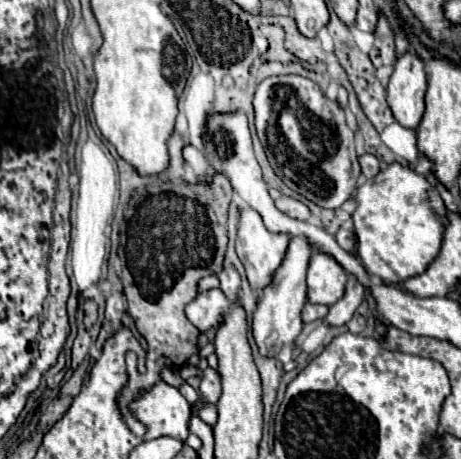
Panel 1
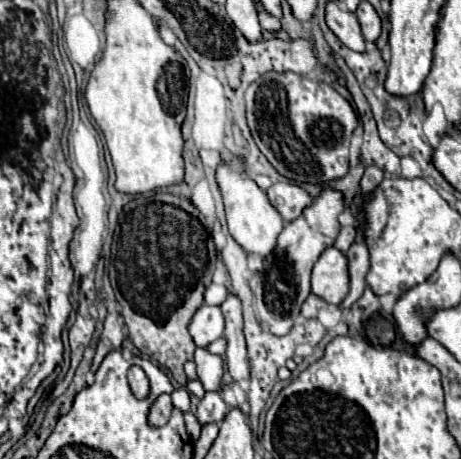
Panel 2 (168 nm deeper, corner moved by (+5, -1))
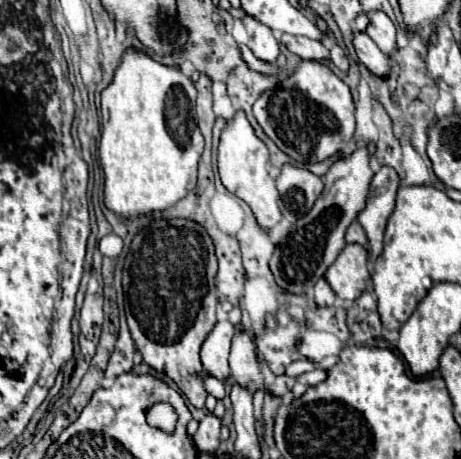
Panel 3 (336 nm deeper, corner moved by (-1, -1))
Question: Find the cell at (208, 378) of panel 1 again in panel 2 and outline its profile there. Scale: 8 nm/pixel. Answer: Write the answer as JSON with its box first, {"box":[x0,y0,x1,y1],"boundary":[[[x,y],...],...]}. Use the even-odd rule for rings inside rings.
{"box":[195,391,227,425],"boundary":[[[209,391],[201,399],[201,403],[199,403],[197,411],[195,411],[195,417],[197,417],[197,421],[201,425],[205,425],[205,423],[221,423],[225,413],[227,413],[227,405],[221,399],[221,395],[217,391],[213,391],[213,393]]]}

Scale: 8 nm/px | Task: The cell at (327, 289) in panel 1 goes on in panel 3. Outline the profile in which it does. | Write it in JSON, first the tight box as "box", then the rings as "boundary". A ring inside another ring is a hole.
{"box":[325,245,369,301],"boundary":[[[345,245],[335,263],[327,269],[325,279],[339,299],[355,301],[369,279],[367,249],[363,245]]]}

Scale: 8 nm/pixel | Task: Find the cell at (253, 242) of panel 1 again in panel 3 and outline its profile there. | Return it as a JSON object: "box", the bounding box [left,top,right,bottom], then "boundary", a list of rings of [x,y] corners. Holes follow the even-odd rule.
{"box":[217,111,281,231],"boundary":[[[243,111],[235,113],[233,123],[227,125],[221,133],[219,163],[217,163],[219,177],[221,177],[221,183],[225,185],[227,191],[235,193],[239,199],[243,199],[251,207],[255,221],[263,231],[271,231],[281,221],[279,193],[275,189],[275,179],[271,179],[267,173],[267,161],[269,161],[269,151],[255,137],[249,121],[245,119],[245,113]]]}

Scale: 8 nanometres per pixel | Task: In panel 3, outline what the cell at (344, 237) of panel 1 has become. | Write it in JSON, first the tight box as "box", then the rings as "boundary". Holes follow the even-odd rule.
{"box":[345,221,367,245],"boundary":[[[353,221],[353,223],[349,225],[347,235],[345,235],[345,241],[347,241],[347,243],[359,243],[359,245],[365,245],[365,243],[367,243],[367,237],[365,237],[365,233],[363,233],[363,227],[361,227],[357,221]]]}

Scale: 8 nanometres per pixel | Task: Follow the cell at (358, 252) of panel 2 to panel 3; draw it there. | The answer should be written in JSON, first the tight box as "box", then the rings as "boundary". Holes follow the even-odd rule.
{"box":[357,167,399,263],"boundary":[[[381,167],[369,187],[367,207],[357,215],[359,225],[369,239],[369,261],[373,263],[383,251],[383,231],[389,215],[395,209],[395,193],[399,187],[399,175],[391,167]]]}

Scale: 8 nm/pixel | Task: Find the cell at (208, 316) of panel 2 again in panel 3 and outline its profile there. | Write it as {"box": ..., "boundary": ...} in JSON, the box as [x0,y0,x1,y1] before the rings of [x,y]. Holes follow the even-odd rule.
{"box":[201,321,235,381],"boundary":[[[217,321],[217,325],[211,329],[205,343],[201,345],[201,363],[219,381],[225,381],[229,375],[227,359],[233,335],[235,329],[229,321]]]}

